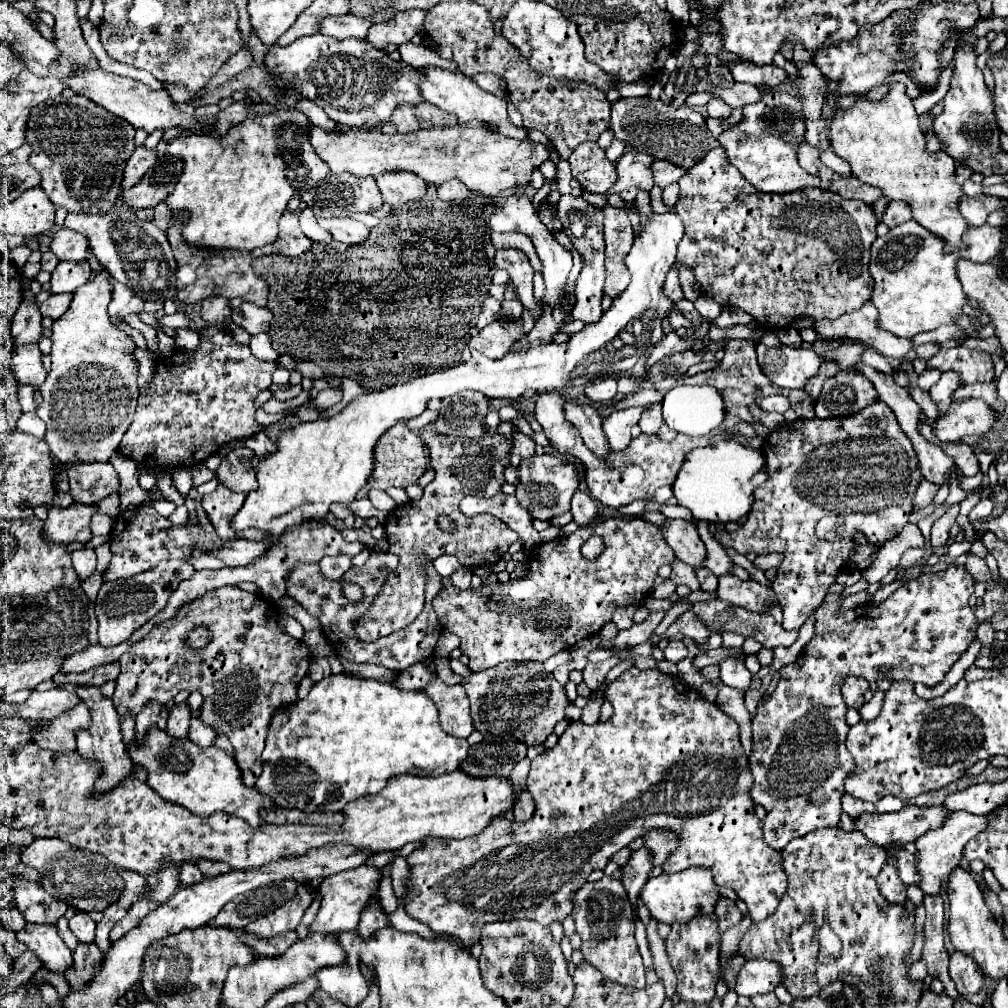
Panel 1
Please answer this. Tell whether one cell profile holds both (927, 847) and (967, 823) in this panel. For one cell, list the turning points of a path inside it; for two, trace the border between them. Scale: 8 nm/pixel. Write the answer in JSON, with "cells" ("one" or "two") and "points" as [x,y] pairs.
{"cells":"one","points":[[947,831]]}

